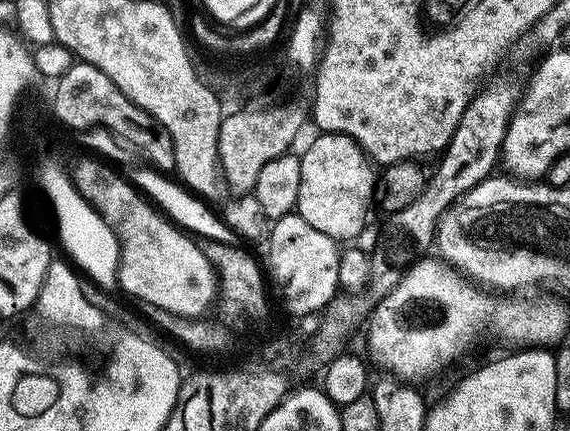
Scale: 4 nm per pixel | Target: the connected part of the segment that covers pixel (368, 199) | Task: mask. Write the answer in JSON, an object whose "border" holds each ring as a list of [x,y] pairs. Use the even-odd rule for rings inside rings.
{"border":[[[325,132],[317,137],[317,140],[309,142],[305,152],[299,153],[302,166],[302,186],[298,186],[296,212],[302,218],[306,218],[306,222],[310,222],[310,226],[314,226],[314,230],[322,230],[322,234],[334,238],[337,242],[355,241],[352,239],[367,226],[368,215],[374,212],[377,169],[369,160],[368,153],[360,147],[359,142],[351,140],[349,136]]]}

